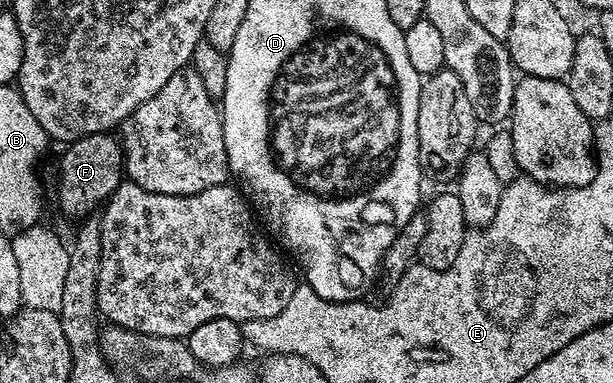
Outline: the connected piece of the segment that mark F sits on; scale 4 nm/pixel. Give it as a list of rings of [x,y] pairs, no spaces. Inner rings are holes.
[[[111,133],[86,135],[64,146],[67,148],[59,159],[59,207],[74,221],[82,221],[98,212],[121,182],[123,148],[120,140],[113,136]]]

